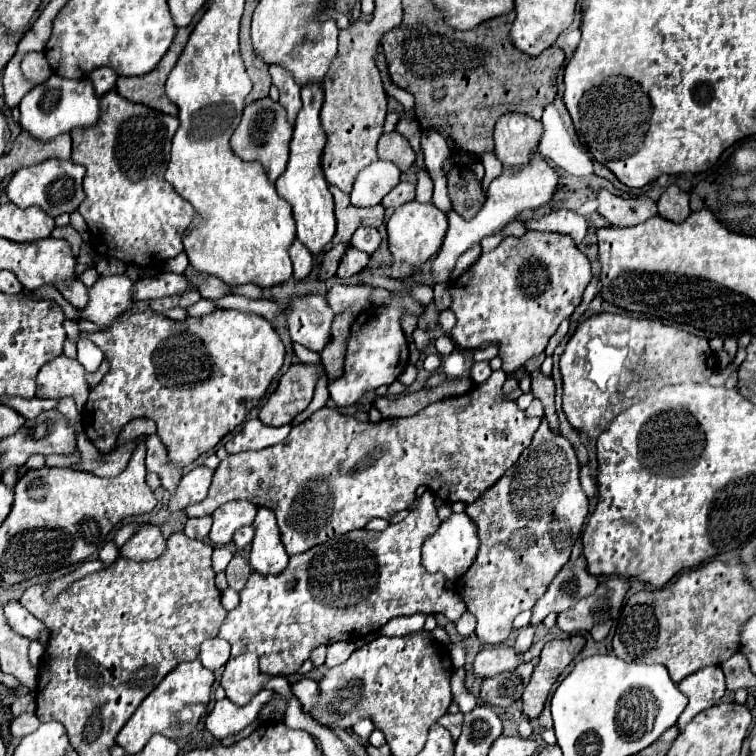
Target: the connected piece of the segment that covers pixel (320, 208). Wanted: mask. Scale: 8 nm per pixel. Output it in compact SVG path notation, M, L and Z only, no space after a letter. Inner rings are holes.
M317 82L305 84L301 88L303 108L297 116L291 140L291 156L287 170L277 178L277 192L293 206L293 218L297 224L297 238L313 252L321 252L325 244L331 242L335 234L335 214L333 214L333 196L329 192L329 184L325 182L321 170L321 154L325 148L325 132L321 130L321 106L323 106L323 86Z

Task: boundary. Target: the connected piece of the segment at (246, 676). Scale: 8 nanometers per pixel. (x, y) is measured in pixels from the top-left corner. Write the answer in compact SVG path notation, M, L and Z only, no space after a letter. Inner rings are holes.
M245 652L237 658L229 658L223 670L221 686L225 688L225 694L231 702L243 706L263 688L267 680L269 676L259 672L257 654Z

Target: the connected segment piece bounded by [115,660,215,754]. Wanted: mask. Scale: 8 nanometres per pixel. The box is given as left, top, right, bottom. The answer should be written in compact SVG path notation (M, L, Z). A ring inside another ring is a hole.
M199 660L195 662L181 662L173 672L169 672L163 682L141 702L141 706L135 710L133 718L121 728L117 734L115 742L127 752L127 754L137 754L143 750L143 746L149 742L153 734L163 734L171 740L187 738L195 726L199 724L201 716L207 710L209 696L211 696L211 686L215 682L215 676L211 670L207 670Z

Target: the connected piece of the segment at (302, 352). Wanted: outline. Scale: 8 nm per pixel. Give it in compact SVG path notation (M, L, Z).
M293 344L293 350L295 350L295 354L299 356L299 360L301 360L303 364L321 364L319 353L313 352L313 350L307 350L307 348L301 346L301 344Z

